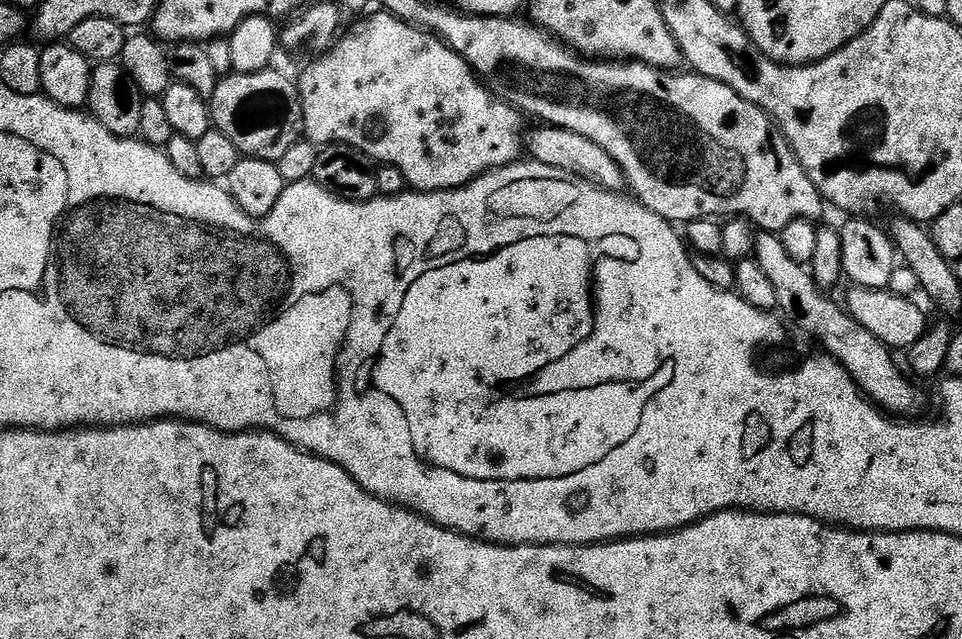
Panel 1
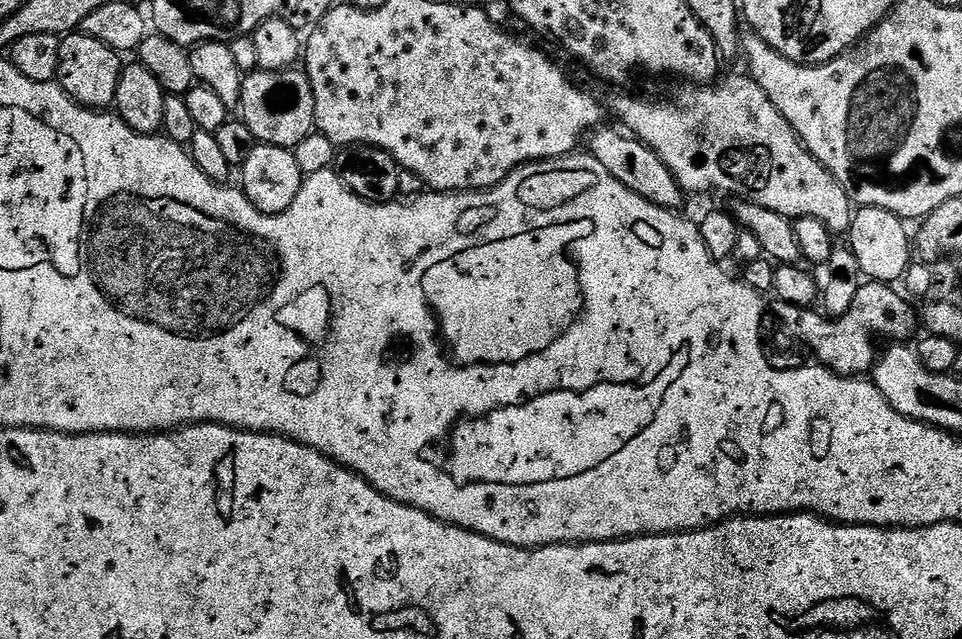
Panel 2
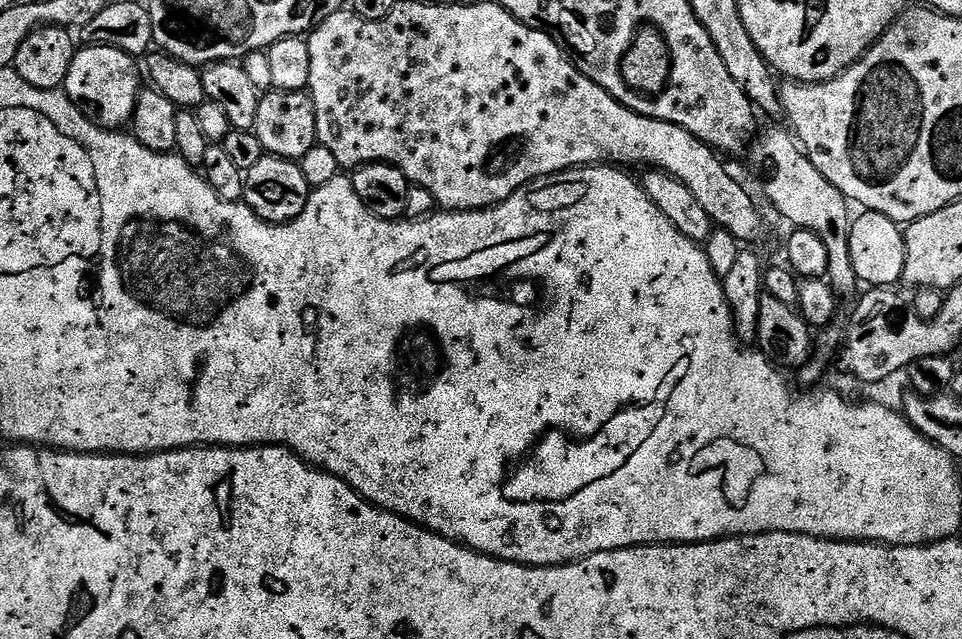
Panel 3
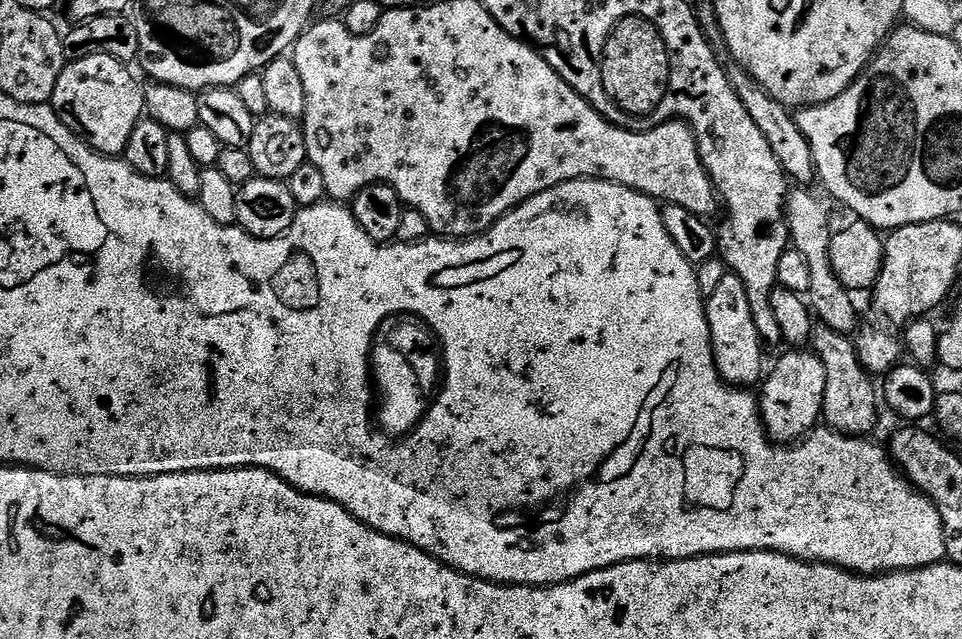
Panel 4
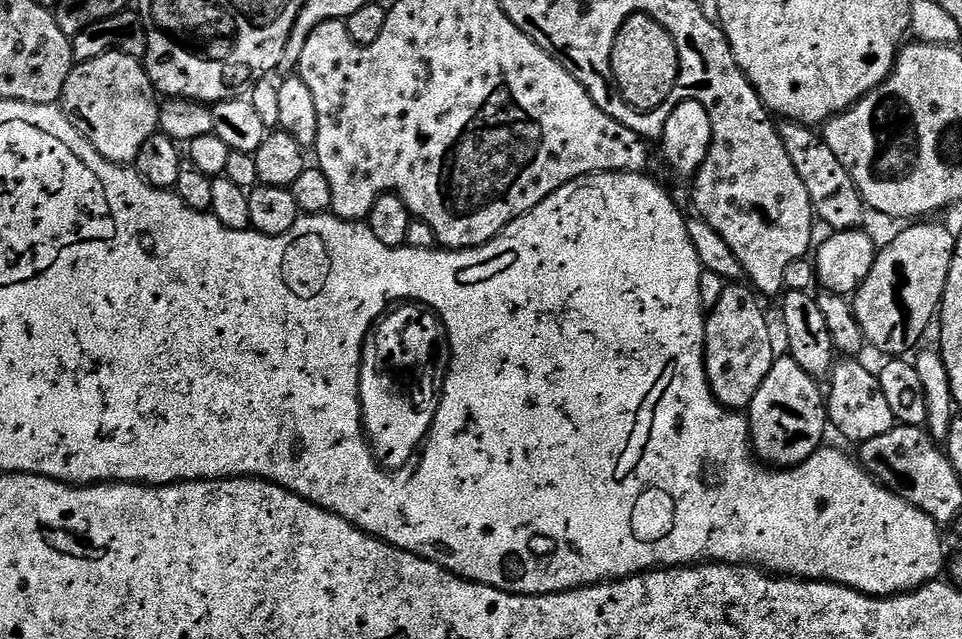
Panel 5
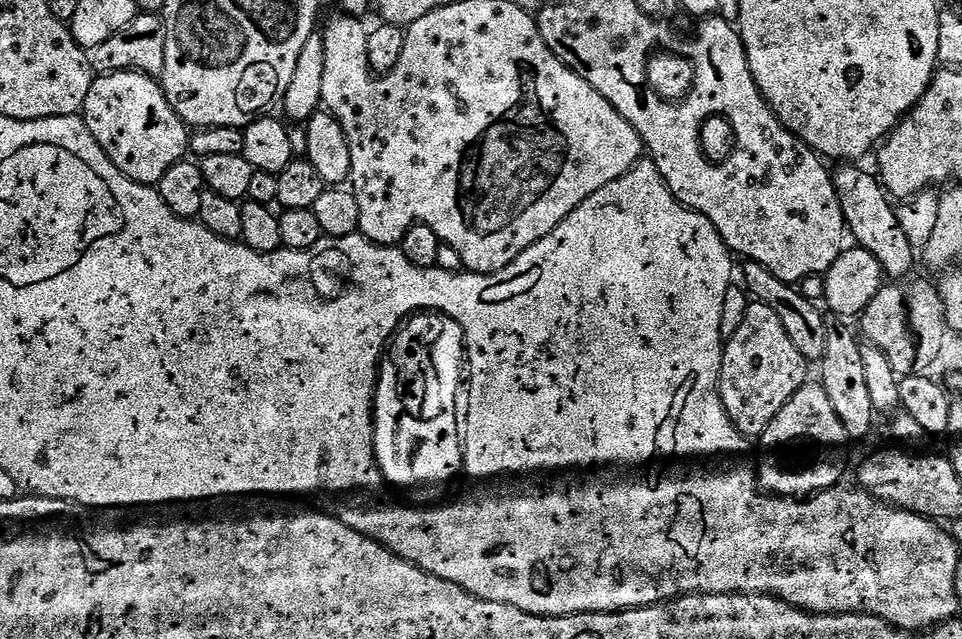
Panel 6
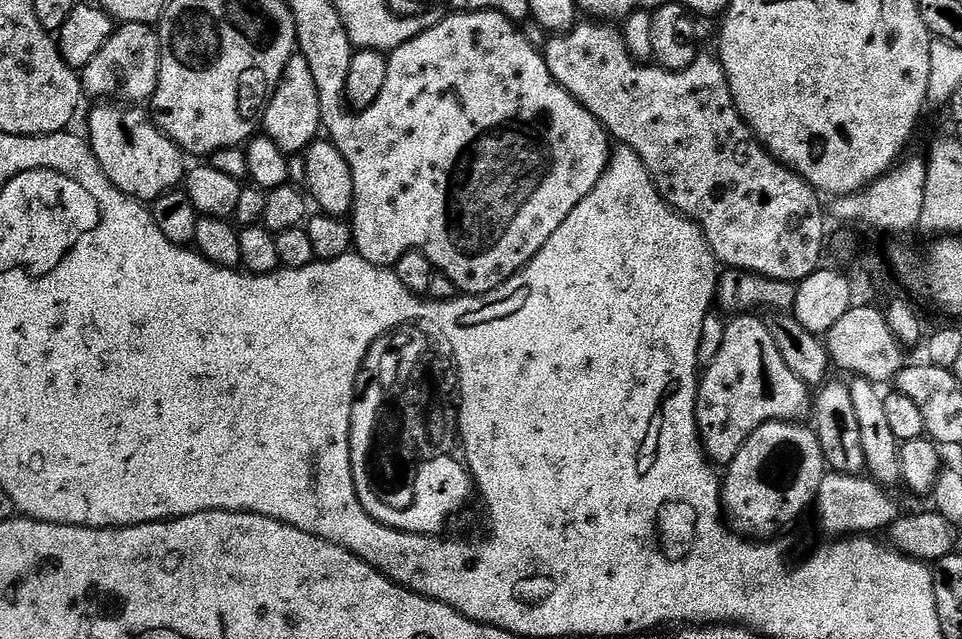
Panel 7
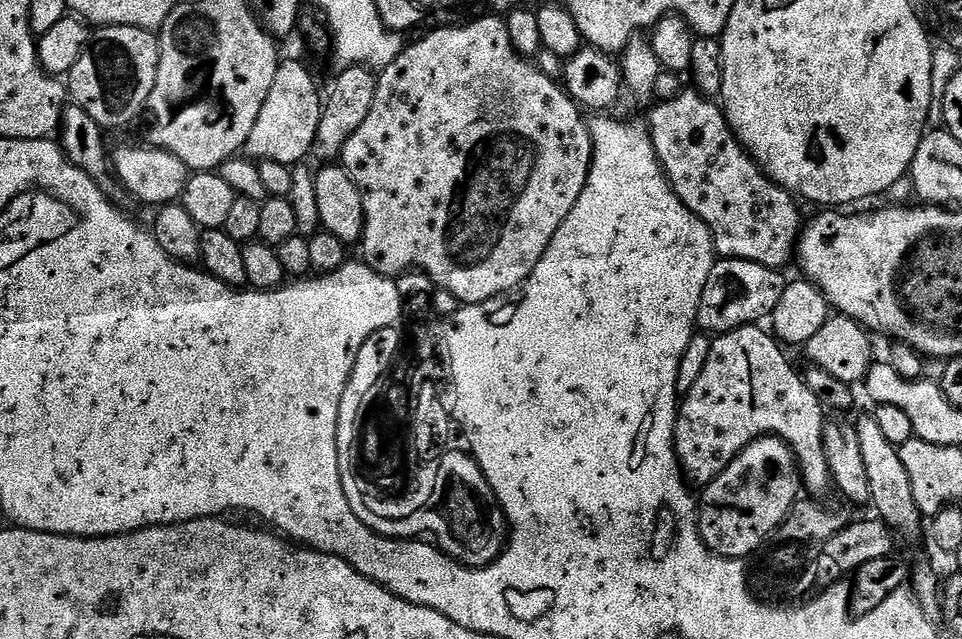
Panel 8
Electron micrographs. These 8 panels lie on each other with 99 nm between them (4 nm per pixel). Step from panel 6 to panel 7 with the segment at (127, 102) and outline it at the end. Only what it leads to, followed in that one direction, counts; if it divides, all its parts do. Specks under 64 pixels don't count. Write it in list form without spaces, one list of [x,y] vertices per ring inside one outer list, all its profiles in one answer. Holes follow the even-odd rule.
[[[100,102],[96,109],[88,116],[88,132],[86,139],[92,149],[100,169],[106,174],[106,178],[118,190],[122,190],[126,196],[132,196],[141,202],[155,202],[162,194],[173,191],[176,184],[186,176],[186,153],[166,133],[160,131],[150,119],[149,113],[144,112],[143,107],[129,106],[124,102]]]

